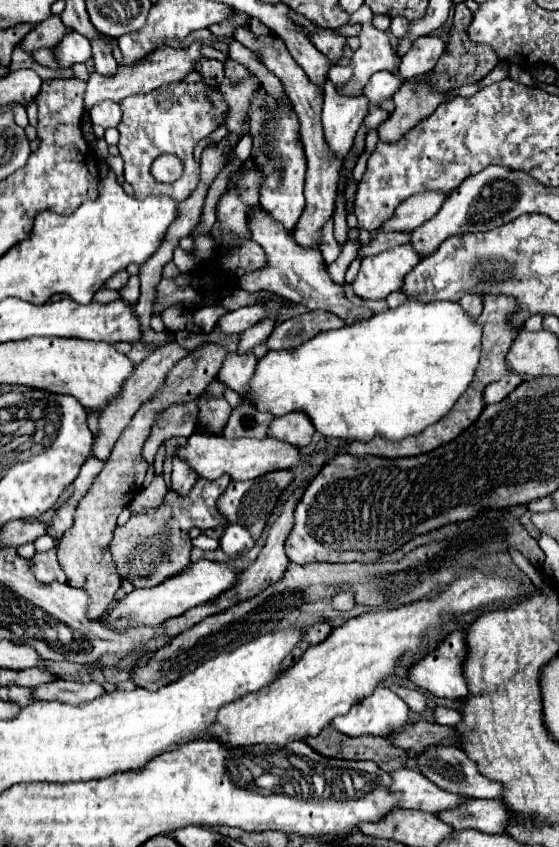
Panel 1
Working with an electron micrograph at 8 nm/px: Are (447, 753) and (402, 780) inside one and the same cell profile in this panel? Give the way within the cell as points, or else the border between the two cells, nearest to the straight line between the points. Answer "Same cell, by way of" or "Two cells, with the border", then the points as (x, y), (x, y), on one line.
Two cells, with the border (419, 771), (426, 778), (435, 782), (440, 788), (454, 791), (458, 794), (469, 795), (471, 799)

